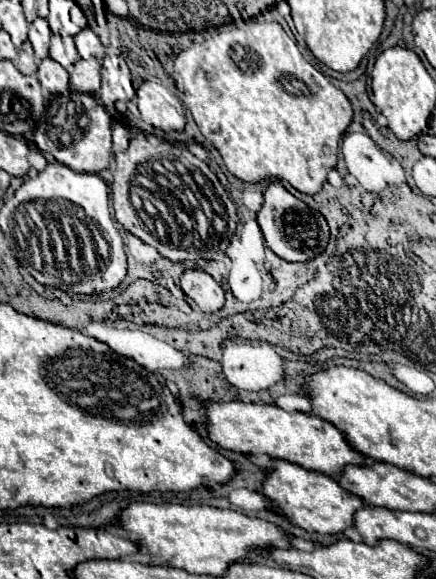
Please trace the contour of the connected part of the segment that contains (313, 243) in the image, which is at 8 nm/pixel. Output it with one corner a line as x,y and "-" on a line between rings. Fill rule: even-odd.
272,181
264,191
264,205
258,211
258,225
264,233
266,245
284,261
310,261
318,257
330,239
330,229
324,215
316,209
310,209
304,201
296,199
280,181

